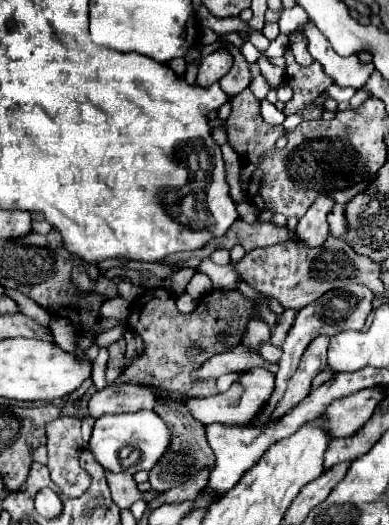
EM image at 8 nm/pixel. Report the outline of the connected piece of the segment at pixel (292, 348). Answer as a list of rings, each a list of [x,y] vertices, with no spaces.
[[[349,284],[343,290],[333,290],[333,292],[325,292],[325,296],[321,296],[319,300],[315,300],[313,304],[301,308],[295,314],[295,322],[291,326],[291,330],[287,332],[287,338],[283,342],[283,356],[279,360],[279,372],[277,372],[277,388],[267,404],[267,408],[259,414],[259,418],[253,422],[253,426],[261,426],[265,424],[265,420],[269,418],[269,414],[273,412],[273,408],[277,406],[277,402],[281,400],[289,378],[293,376],[293,372],[297,370],[297,364],[301,360],[301,354],[305,352],[305,348],[309,346],[309,342],[321,334],[325,336],[335,336],[343,330],[361,330],[365,326],[365,320],[369,316],[369,312],[373,310],[373,292],[369,292],[369,288],[361,286],[361,284]]]

